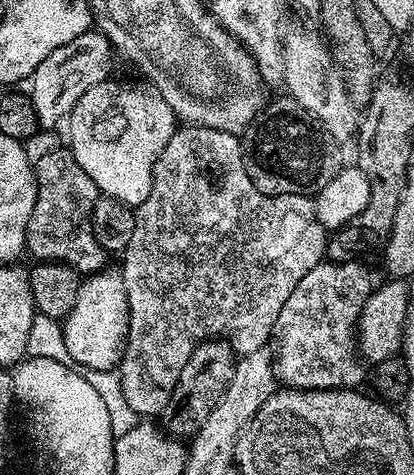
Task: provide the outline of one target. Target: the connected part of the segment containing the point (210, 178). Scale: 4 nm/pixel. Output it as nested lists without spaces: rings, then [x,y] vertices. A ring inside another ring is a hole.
[[[181,126],[174,131],[172,138],[163,146],[163,154],[153,167],[151,194],[142,204],[135,208],[135,234],[131,234],[131,242],[125,248],[123,259],[125,264],[121,273],[125,279],[127,302],[129,303],[129,338],[125,341],[125,353],[121,355],[119,373],[121,376],[123,397],[131,410],[141,418],[157,418],[164,412],[171,398],[171,390],[175,390],[175,382],[179,382],[179,374],[183,374],[183,366],[187,366],[187,358],[204,340],[220,338],[231,347],[234,353],[244,354],[257,352],[270,343],[277,327],[279,310],[283,310],[283,302],[291,298],[291,290],[299,286],[303,274],[307,274],[316,264],[322,263],[327,256],[327,230],[322,227],[315,214],[313,200],[299,194],[283,194],[268,196],[253,185],[245,169],[245,150],[242,141],[234,133],[223,130],[211,130],[196,126]]]

